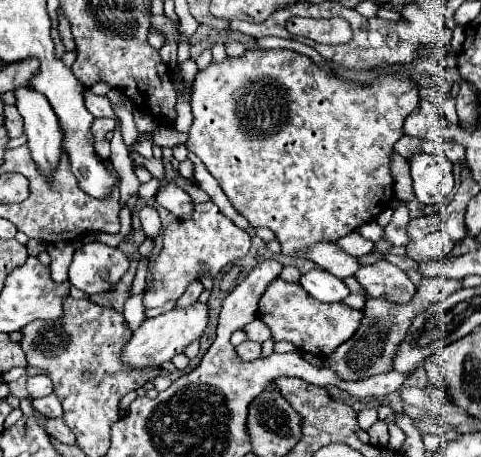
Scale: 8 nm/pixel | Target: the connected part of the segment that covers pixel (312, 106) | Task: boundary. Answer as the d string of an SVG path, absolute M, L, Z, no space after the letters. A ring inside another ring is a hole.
M249 49L243 57L225 57L221 63L211 61L205 69L199 69L193 81L191 93L191 111L193 111L193 125L189 129L189 139L185 147L195 153L211 171L211 175L219 181L223 193L231 201L231 205L251 223L251 227L269 227L275 231L281 249L285 255L297 257L297 249L311 247L319 241L337 241L345 237L359 225L373 221L381 211L389 207L393 199L393 177L389 173L389 155L393 153L395 141L403 133L405 117L417 107L419 103L419 89L415 83L399 77L399 75L383 75L381 79L373 81L365 87L349 87L341 81L333 81L323 73L309 57L299 55L289 49Z

